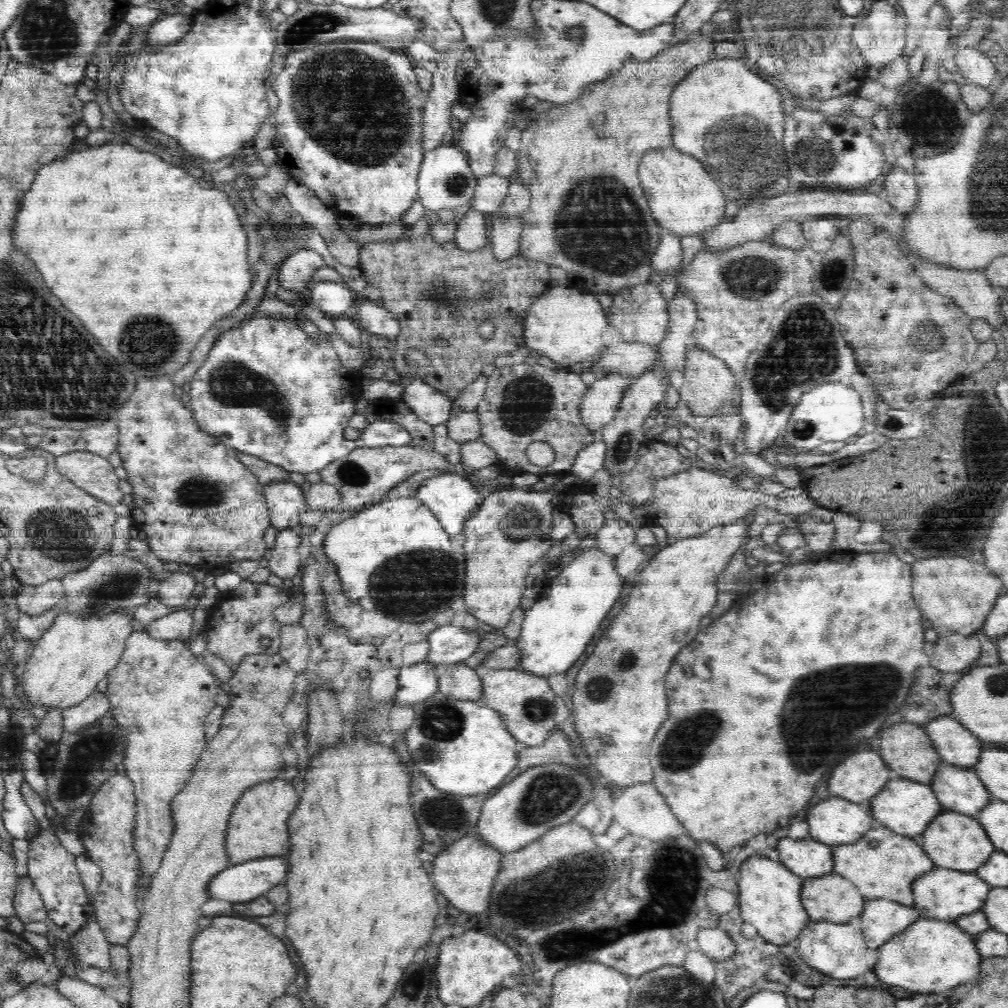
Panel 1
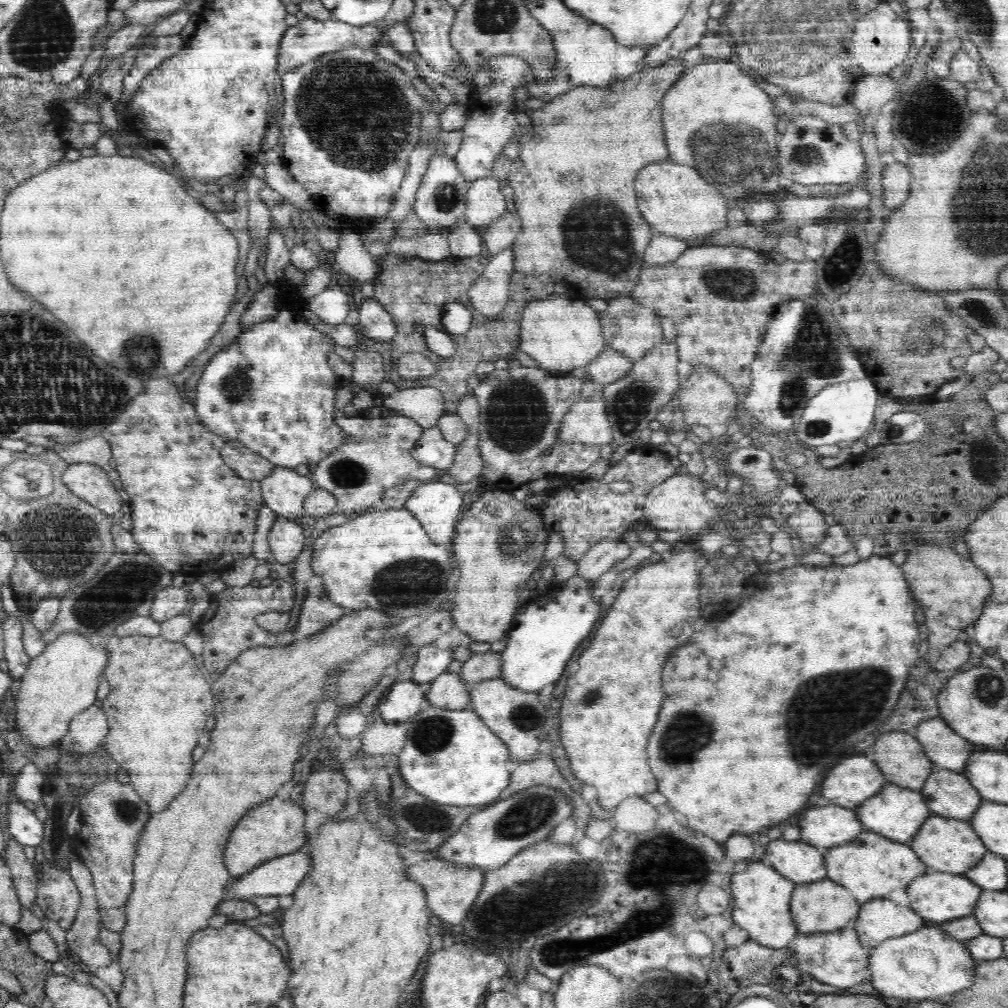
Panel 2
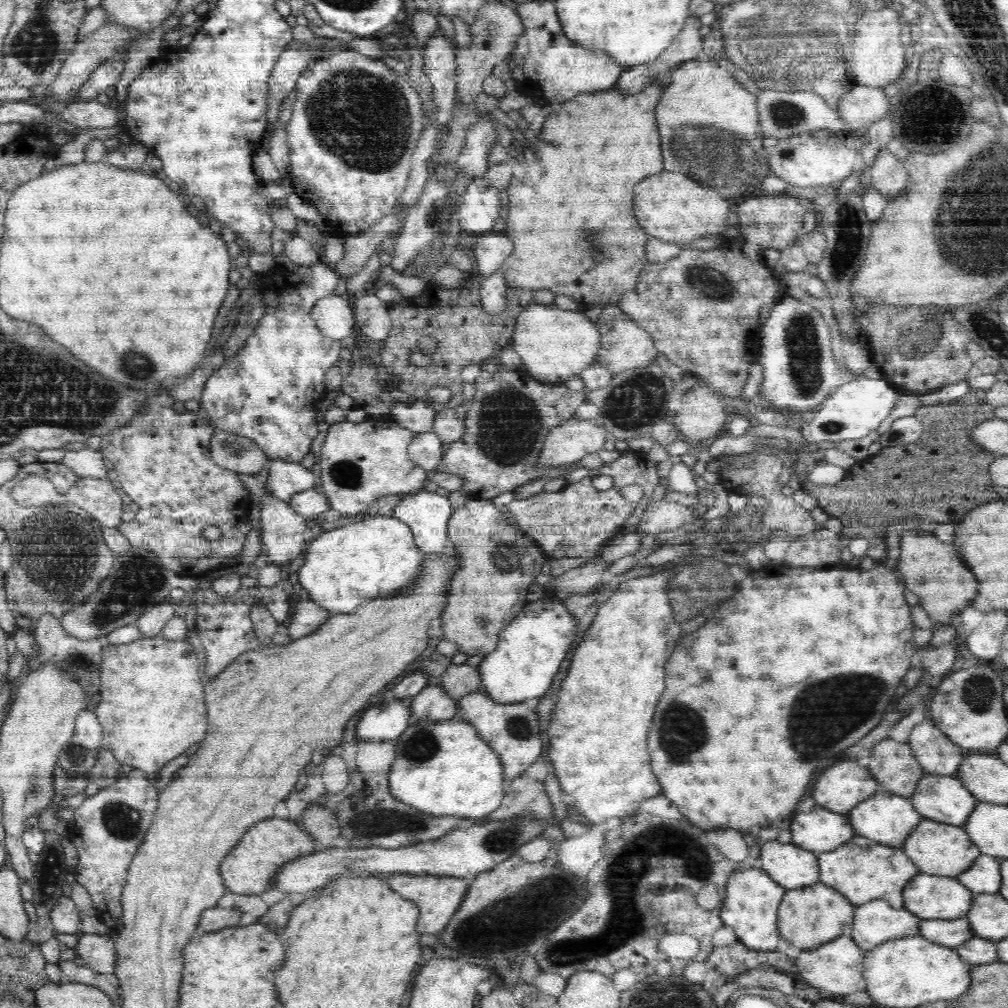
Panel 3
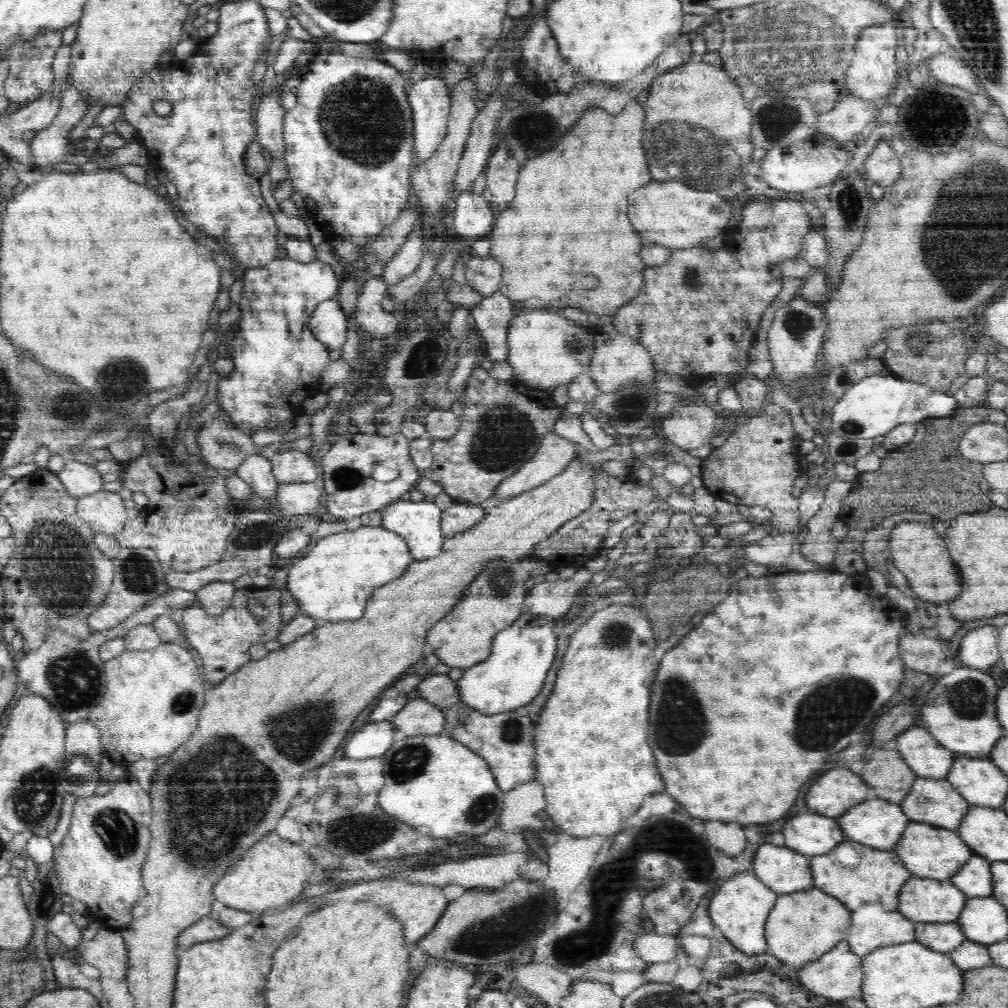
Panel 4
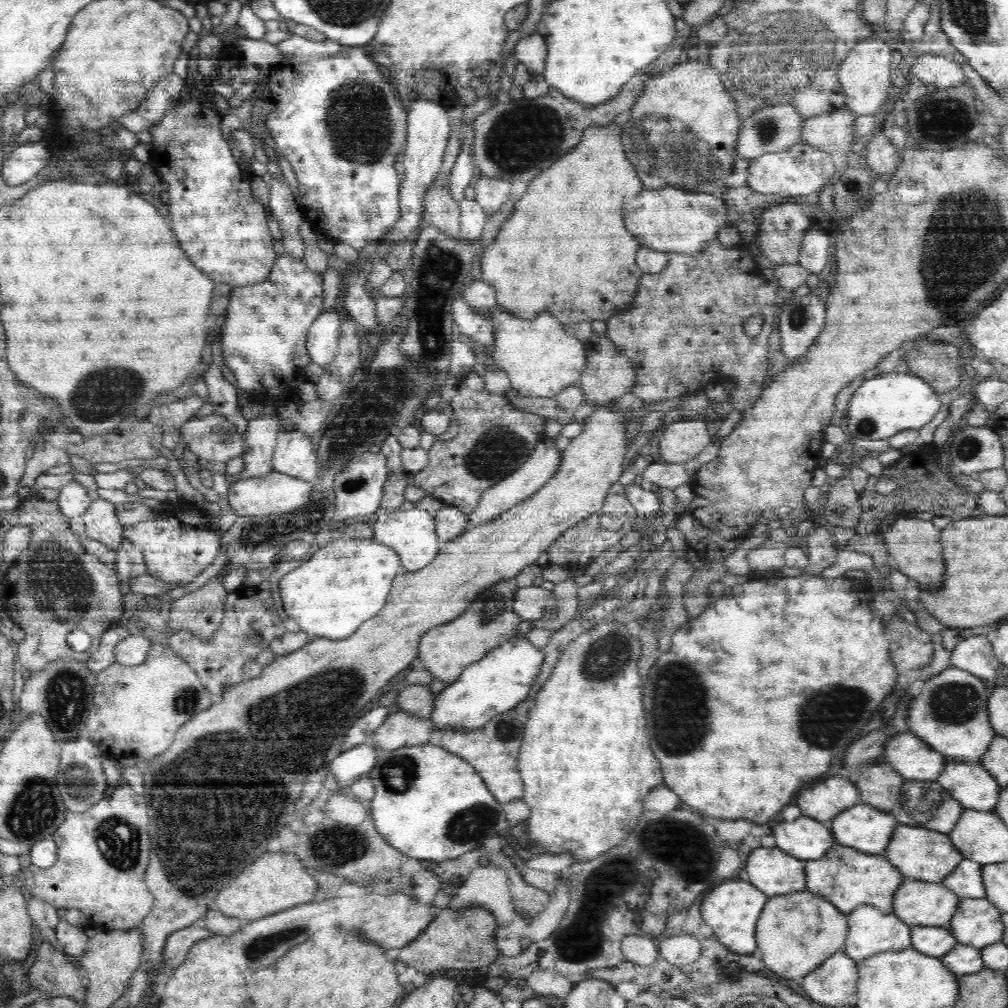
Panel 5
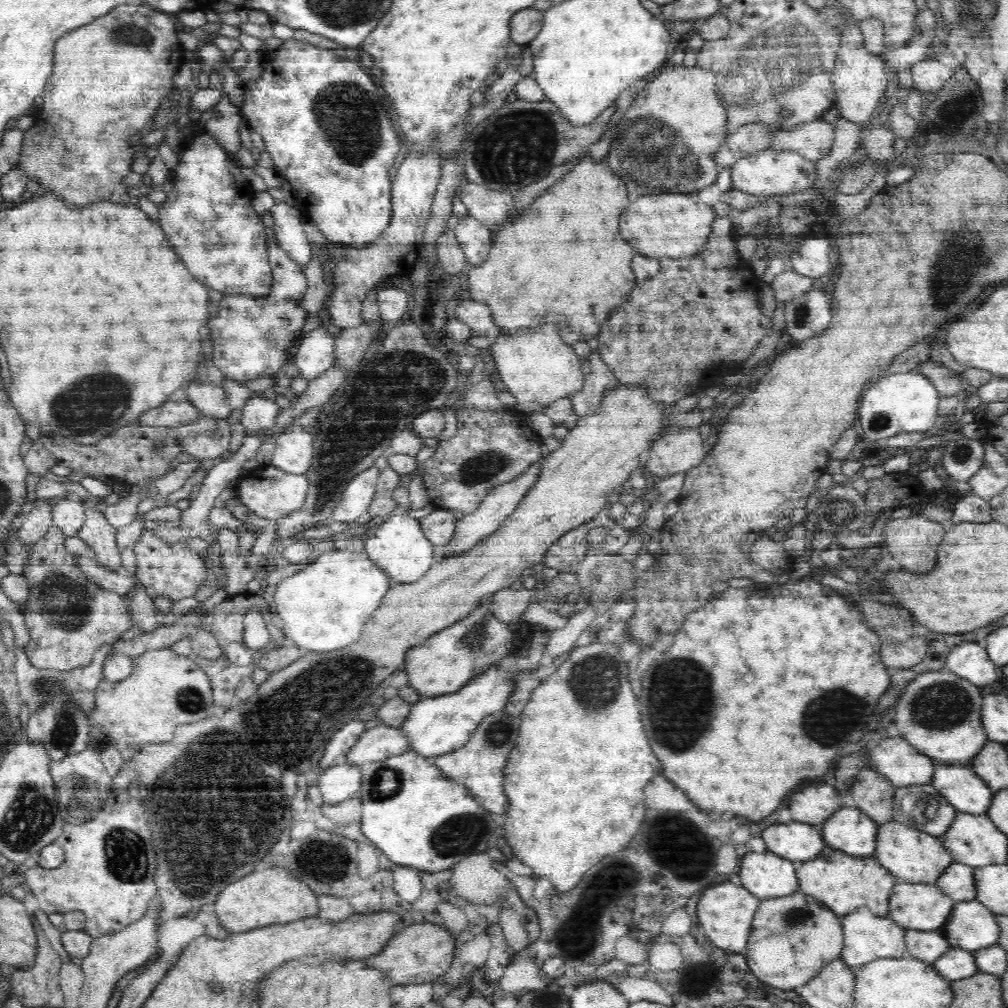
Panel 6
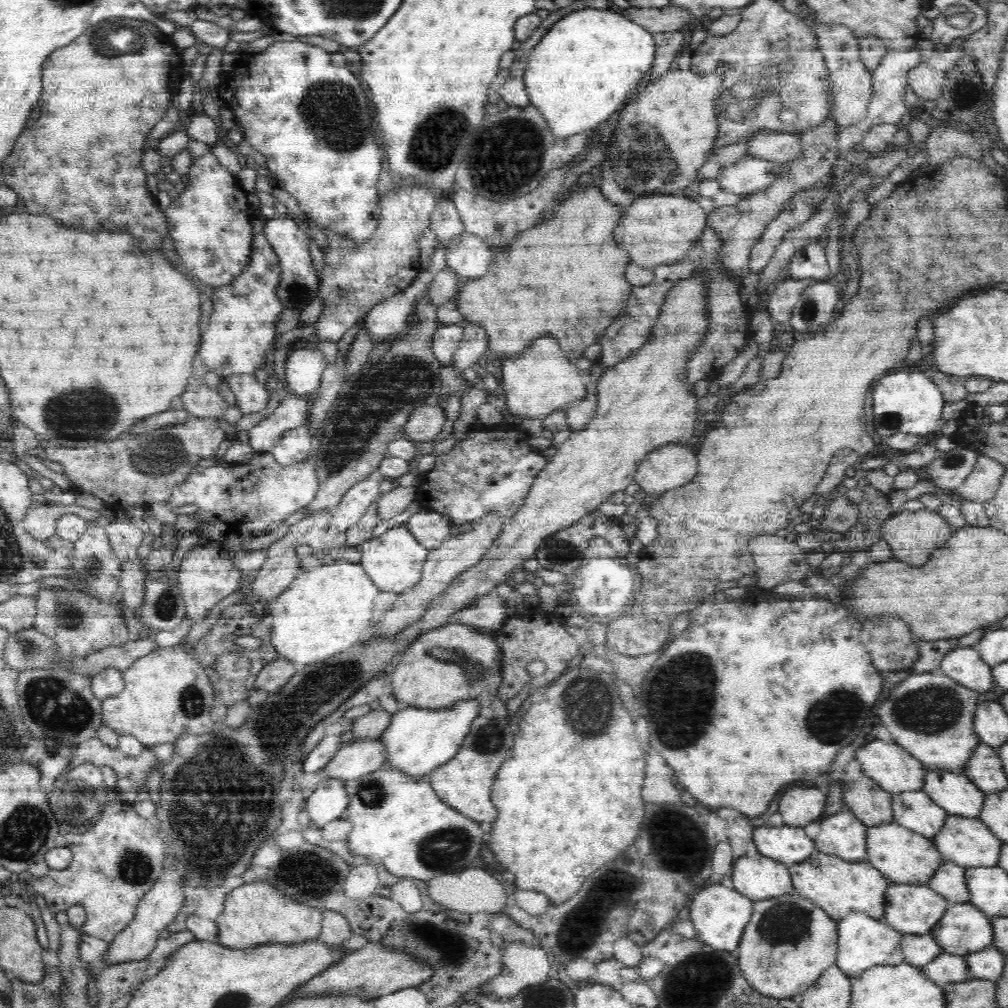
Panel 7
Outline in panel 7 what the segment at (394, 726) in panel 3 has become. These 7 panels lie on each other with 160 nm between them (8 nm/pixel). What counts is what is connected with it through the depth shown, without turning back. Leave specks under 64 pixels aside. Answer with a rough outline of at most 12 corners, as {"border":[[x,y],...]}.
{"border":[[324,778],[304,803],[310,823],[323,829],[349,803],[344,782]]}

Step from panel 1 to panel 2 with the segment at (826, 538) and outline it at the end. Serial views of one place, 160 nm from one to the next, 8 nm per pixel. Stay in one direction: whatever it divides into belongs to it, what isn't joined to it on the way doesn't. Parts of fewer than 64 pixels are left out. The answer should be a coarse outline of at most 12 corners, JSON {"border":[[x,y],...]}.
{"border":[[806,502],[786,522],[806,547],[817,546],[829,527]]}

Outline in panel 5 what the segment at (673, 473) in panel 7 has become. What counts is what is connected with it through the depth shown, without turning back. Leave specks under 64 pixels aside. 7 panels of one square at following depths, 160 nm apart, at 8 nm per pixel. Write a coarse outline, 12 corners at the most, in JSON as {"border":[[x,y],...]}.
{"border":[[704,417],[659,433],[658,460],[683,464],[710,442]]}

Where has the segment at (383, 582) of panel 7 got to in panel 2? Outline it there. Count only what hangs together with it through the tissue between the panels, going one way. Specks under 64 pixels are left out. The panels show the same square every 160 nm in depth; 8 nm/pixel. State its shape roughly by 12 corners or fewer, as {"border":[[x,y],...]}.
{"border":[[432,481],[404,504],[440,545],[453,542],[462,506]]}

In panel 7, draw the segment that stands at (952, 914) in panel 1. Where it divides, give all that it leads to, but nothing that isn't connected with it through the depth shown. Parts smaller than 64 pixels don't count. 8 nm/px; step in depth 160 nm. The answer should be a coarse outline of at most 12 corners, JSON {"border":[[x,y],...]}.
{"border":[[890,884],[885,921],[926,934],[950,901],[926,885]]}

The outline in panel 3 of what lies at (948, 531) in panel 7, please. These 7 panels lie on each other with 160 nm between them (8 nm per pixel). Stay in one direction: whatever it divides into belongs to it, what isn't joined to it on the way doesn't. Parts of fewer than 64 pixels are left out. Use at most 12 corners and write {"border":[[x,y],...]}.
{"border":[[901,534],[896,568],[931,621],[978,594],[954,546]]}

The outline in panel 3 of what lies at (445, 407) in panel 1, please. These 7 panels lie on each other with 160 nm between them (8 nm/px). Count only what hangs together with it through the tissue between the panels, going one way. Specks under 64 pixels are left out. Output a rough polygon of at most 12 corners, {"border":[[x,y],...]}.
{"border":[[394,401],[392,419],[415,434],[430,431],[438,413],[427,402]]}

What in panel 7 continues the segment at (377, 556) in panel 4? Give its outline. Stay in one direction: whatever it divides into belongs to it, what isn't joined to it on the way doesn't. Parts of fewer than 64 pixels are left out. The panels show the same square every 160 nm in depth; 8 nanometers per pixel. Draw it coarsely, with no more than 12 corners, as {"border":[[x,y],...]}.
{"border":[[346,559],[299,573],[269,610],[278,658],[359,644],[379,591]]}

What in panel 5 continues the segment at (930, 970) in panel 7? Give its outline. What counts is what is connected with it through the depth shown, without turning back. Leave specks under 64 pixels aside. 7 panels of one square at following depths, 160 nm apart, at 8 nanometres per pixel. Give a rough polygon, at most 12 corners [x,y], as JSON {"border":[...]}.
{"border":[[956,943],[940,957],[957,976],[984,968],[981,949]]}

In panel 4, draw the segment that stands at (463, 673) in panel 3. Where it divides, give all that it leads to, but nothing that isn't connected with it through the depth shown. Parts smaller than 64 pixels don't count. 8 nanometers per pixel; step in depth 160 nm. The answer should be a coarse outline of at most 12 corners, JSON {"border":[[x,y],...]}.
{"border":[[432,674],[415,689],[418,697],[443,709],[460,698],[448,674]]}

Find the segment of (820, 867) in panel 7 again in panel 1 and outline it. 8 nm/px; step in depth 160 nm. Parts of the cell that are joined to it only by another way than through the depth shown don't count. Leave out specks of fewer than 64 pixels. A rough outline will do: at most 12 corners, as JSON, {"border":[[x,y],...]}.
{"border":[[884,825],[835,846],[832,872],[867,900],[910,906],[936,867]]}

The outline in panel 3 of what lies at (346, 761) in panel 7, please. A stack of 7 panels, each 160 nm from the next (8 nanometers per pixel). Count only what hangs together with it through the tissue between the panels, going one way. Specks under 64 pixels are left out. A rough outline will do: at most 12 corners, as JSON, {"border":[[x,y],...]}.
{"border":[[427,686],[410,701],[412,720],[450,719],[458,699]]}

